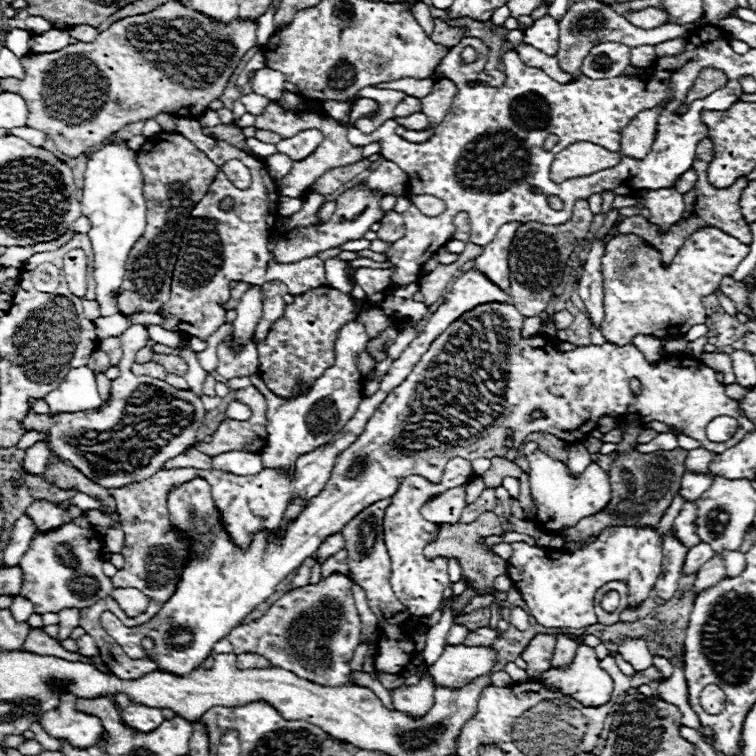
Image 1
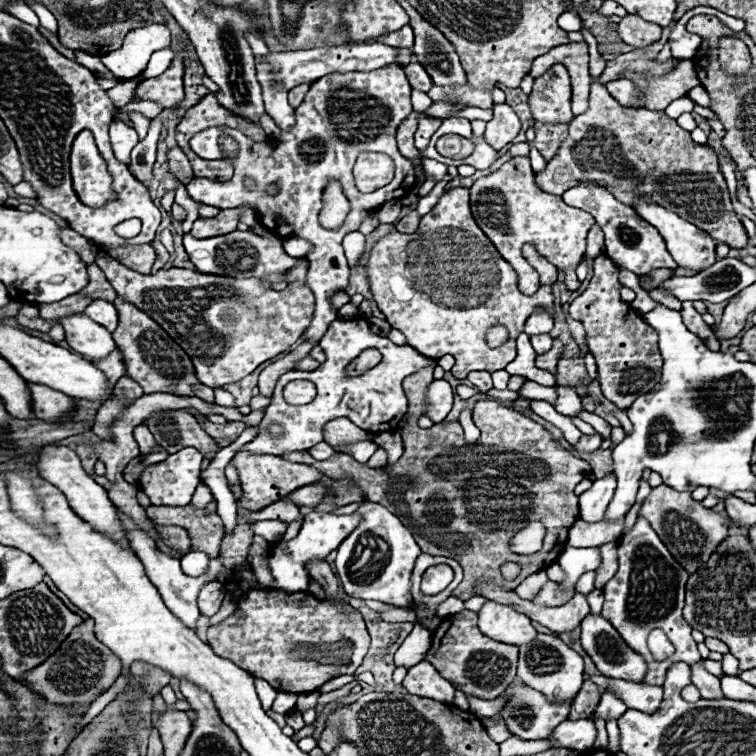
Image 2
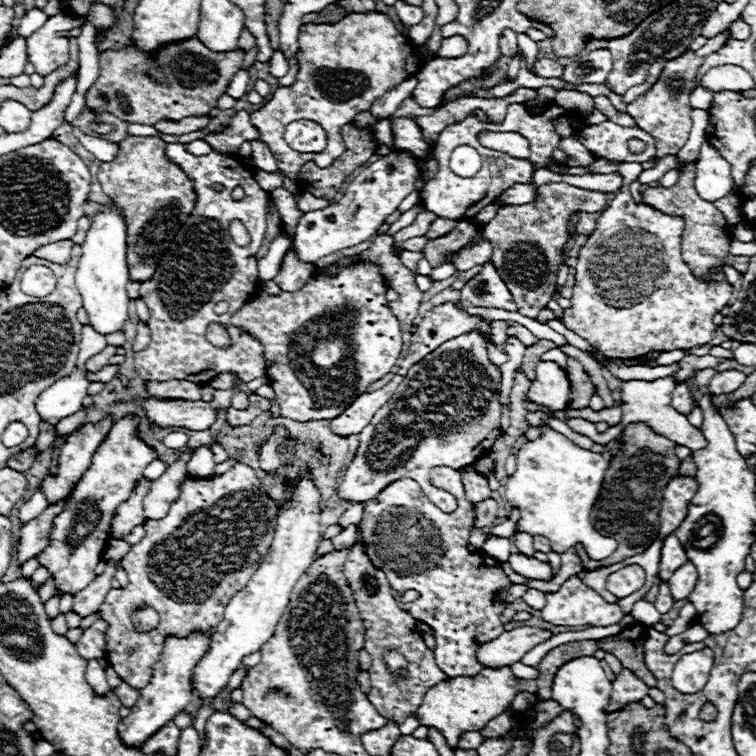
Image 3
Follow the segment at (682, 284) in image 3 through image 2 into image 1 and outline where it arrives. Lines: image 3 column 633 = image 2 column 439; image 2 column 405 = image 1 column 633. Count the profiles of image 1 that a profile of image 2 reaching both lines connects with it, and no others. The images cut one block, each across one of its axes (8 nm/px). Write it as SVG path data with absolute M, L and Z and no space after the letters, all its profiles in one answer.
M718 228L694 232L678 250L674 260L664 266L662 254L636 234L618 234L606 244L602 256L604 274L604 322L606 342L630 344L634 334L656 338L682 338L690 326L704 324L706 312L702 298L720 288L720 280L732 274L746 258L750 248Z

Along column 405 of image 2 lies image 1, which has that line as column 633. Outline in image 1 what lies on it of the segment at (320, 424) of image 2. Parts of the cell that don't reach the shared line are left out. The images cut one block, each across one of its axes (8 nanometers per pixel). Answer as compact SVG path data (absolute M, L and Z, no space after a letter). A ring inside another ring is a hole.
M504 302L480 304L472 308L472 312L464 312L460 320L454 320L430 344L428 352L420 358L420 362L412 368L412 372L404 378L404 382L386 396L380 408L376 408L360 438L340 456L336 456L336 464L332 468L332 474L324 490L316 498L308 500L300 516L288 524L284 538L274 536L270 530L260 530L254 534L250 546L246 550L240 550L238 546L234 546L230 534L224 530L220 512L214 506L210 494L210 484L204 478L192 478L172 488L166 500L170 522L178 534L190 540L190 556L180 574L176 592L160 608L160 612L142 626L128 628L112 612L104 612L100 616L100 622L106 628L106 632L116 640L116 644L122 646L122 650L130 658L144 656L142 638L150 636L156 642L154 658L158 662L158 670L168 670L180 676L192 672L210 656L218 640L228 636L230 630L236 628L244 616L248 616L248 612L252 612L274 592L274 586L278 582L282 582L292 570L296 570L306 558L310 558L328 536L340 532L358 512L362 512L364 508L372 506L378 500L392 496L400 486L402 478L410 474L420 474L430 482L440 482L446 464L446 454L448 452L454 454L456 452L454 448L466 448L478 440L486 440L490 444L488 458L500 456L514 462L518 450L516 448L504 450L504 438L508 428L514 430L514 446L520 446L524 438L532 432L550 432L560 440L572 442L572 434L558 434L558 432L574 432L580 428L580 434L586 436L588 432L594 430L596 422L602 416L612 416L620 420L628 414L636 414L640 416L642 424L654 420L670 424L682 430L686 436L702 442L702 448L716 454L736 444L736 440L742 440L742 436L754 428L754 424L740 414L738 402L726 396L724 384L718 382L718 374L706 364L702 364L702 368L672 366L668 360L660 360L660 364L650 364L648 360L644 360L644 354L632 344L614 350L616 344L610 342L602 346L590 344L590 346L580 346L572 352L560 352L546 334L532 334L528 338L520 336L522 326L524 326L524 316L520 316L516 306ZM632 378L640 382L642 392L638 396L634 396L630 390ZM534 408L542 408L548 414L548 418L528 420L528 414ZM716 416L732 416L738 420L738 430L724 444L716 444L706 438L706 424Z

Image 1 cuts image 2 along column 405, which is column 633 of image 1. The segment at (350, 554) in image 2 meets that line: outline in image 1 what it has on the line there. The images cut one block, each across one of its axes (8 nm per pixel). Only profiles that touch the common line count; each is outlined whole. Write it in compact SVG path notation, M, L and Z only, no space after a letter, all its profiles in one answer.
M612 526L600 532L594 542L582 542L584 550L558 552L554 548L534 548L526 542L512 542L512 558L508 560L508 576L514 586L520 590L530 614L538 620L538 624L548 628L582 628L596 624L594 614L594 594L600 586L620 580L630 588L630 606L638 606L648 598L648 592L654 588L656 580L662 574L662 538L656 528L636 528L636 526Z

